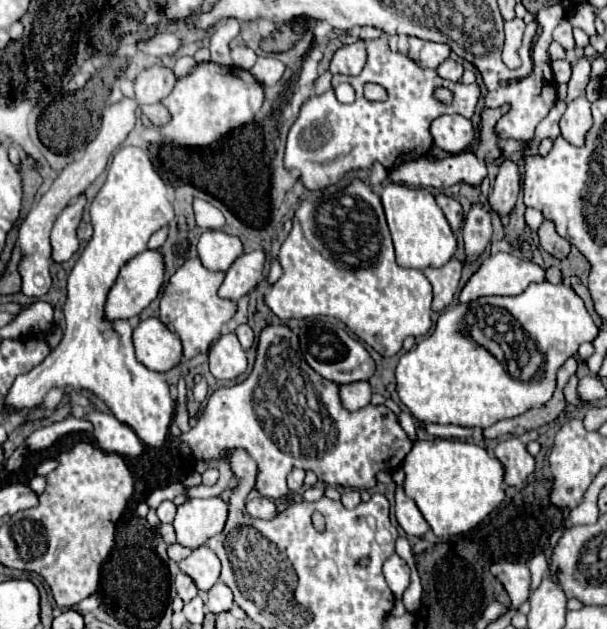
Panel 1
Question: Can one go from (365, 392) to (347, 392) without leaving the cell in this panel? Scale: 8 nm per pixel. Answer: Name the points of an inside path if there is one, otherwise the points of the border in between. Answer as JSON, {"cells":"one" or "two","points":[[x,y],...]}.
{"cells":"one","points":[[355,397]]}

